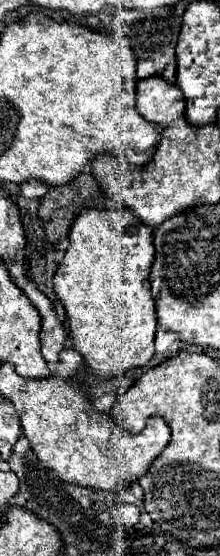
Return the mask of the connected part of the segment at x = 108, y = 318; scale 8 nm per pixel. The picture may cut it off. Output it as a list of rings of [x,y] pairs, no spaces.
[[[116,206],[114,210],[84,210],[76,222],[72,224],[70,228],[70,234],[68,234],[68,248],[66,248],[66,256],[64,256],[64,262],[58,266],[56,270],[56,276],[54,276],[54,292],[60,300],[60,304],[64,306],[66,310],[66,318],[68,318],[68,336],[70,336],[70,342],[72,342],[72,350],[76,350],[78,354],[82,354],[84,358],[84,364],[88,368],[88,372],[100,380],[114,380],[116,376],[124,374],[126,370],[132,370],[132,368],[138,368],[142,364],[148,364],[154,356],[154,334],[156,334],[156,312],[154,312],[154,300],[150,296],[150,268],[152,268],[152,262],[154,262],[154,244],[152,244],[152,228],[142,224],[140,220],[136,220],[136,216],[132,216],[126,208],[122,206]]]

